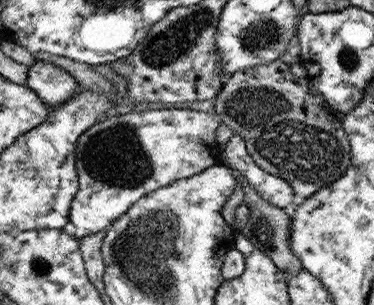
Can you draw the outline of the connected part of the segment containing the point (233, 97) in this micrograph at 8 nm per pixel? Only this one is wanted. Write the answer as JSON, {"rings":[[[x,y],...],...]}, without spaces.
{"rings":[[[280,59],[237,71],[227,77],[215,99],[213,112],[220,123],[244,139],[247,151],[264,171],[288,179],[288,183],[292,183],[296,193],[302,197],[310,197],[323,187],[331,186],[343,177],[351,165],[351,144],[340,122],[342,114],[324,99],[308,77],[295,77],[290,72],[289,64]]]}

